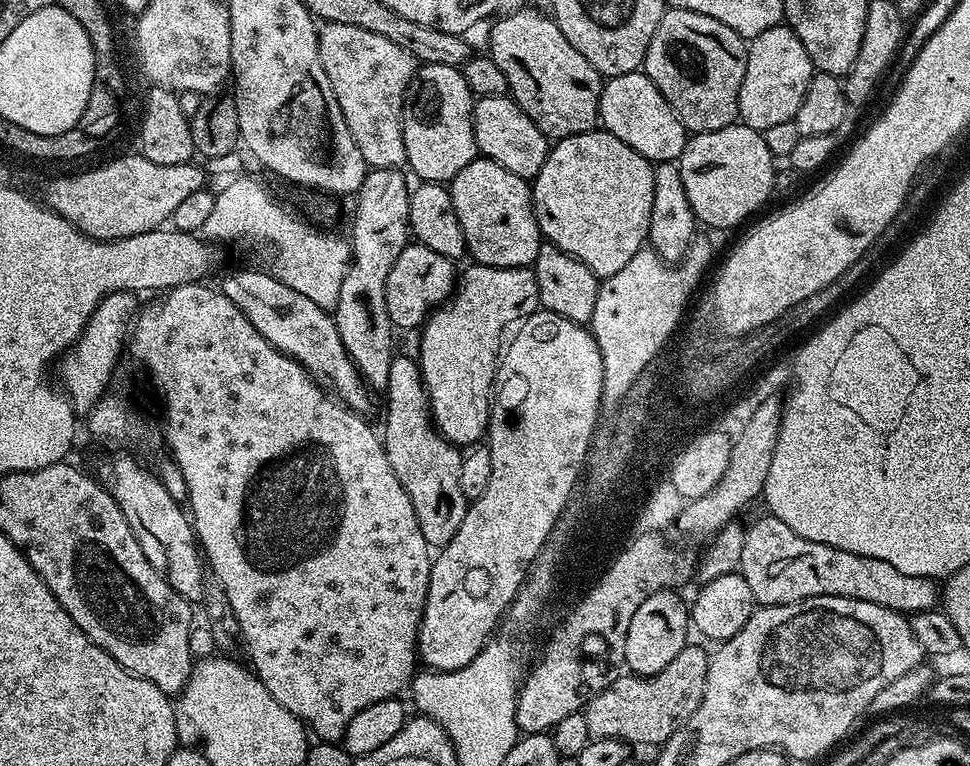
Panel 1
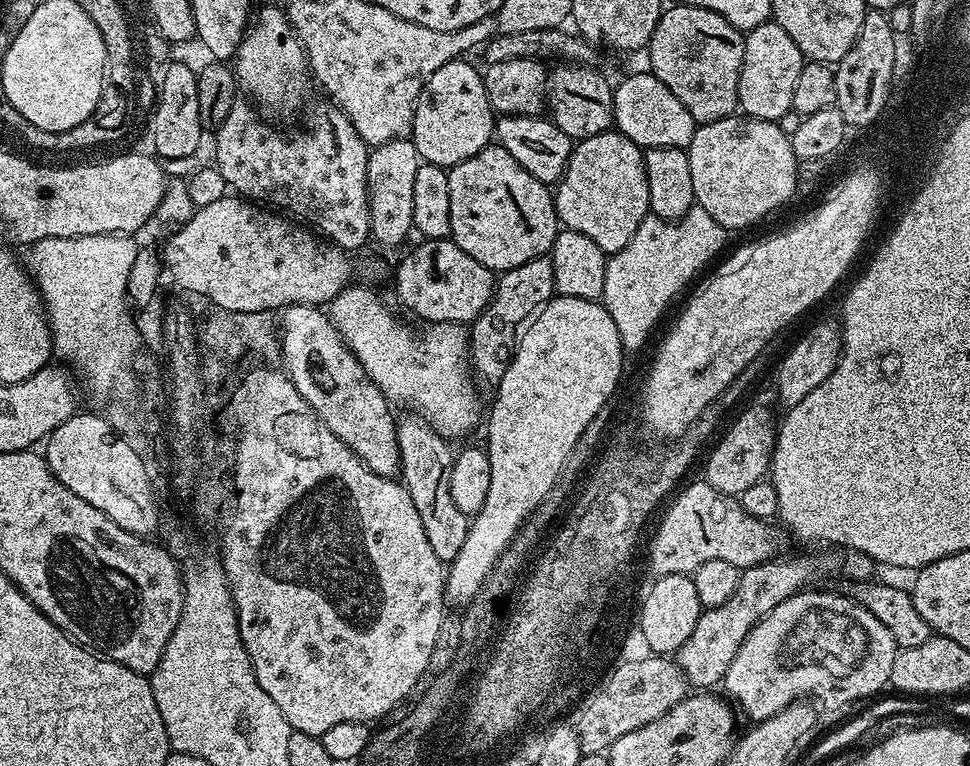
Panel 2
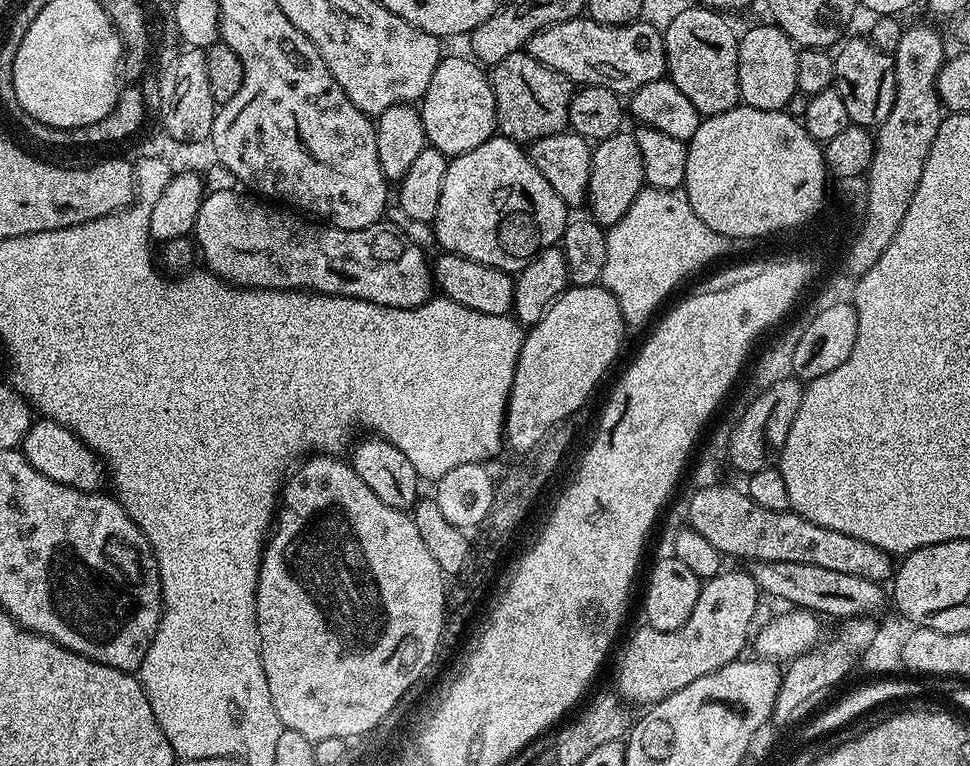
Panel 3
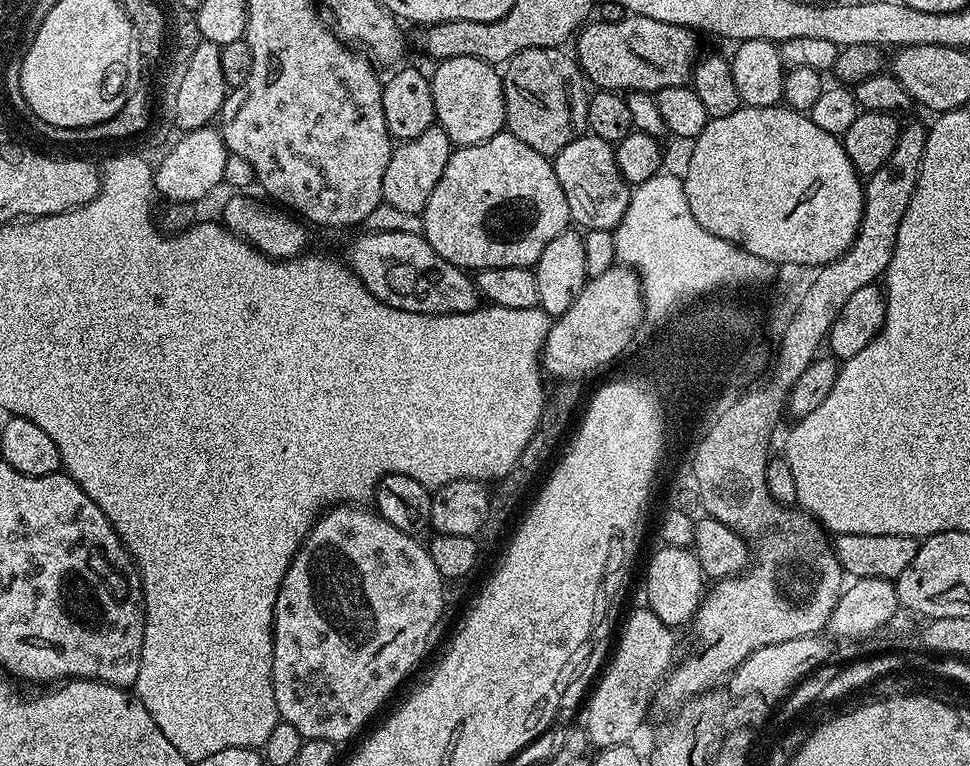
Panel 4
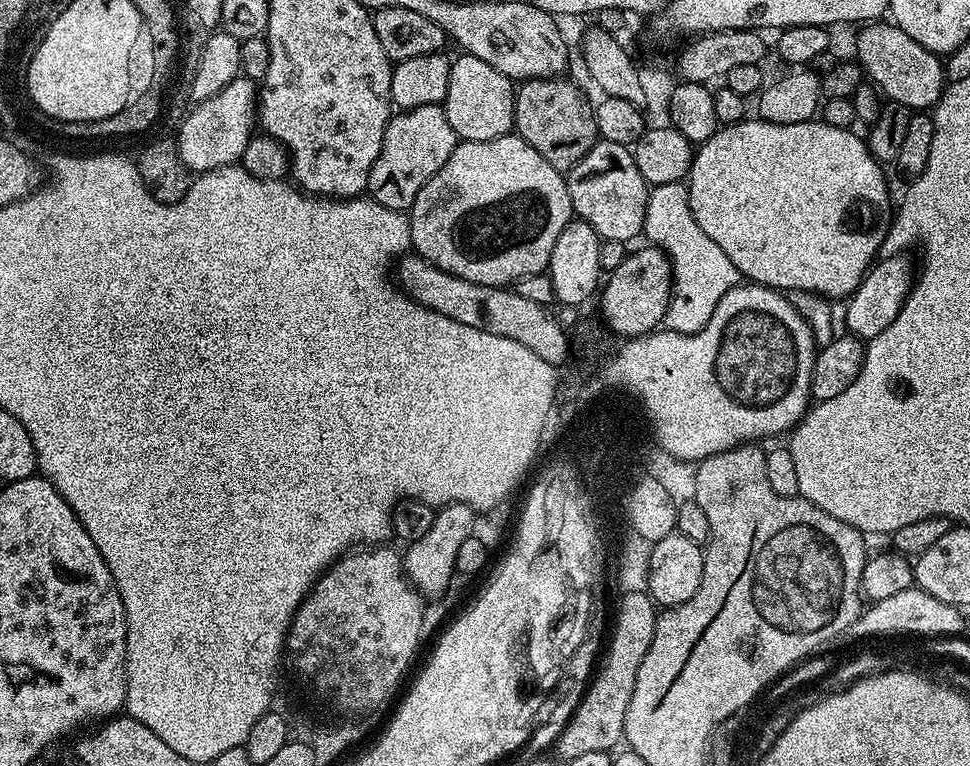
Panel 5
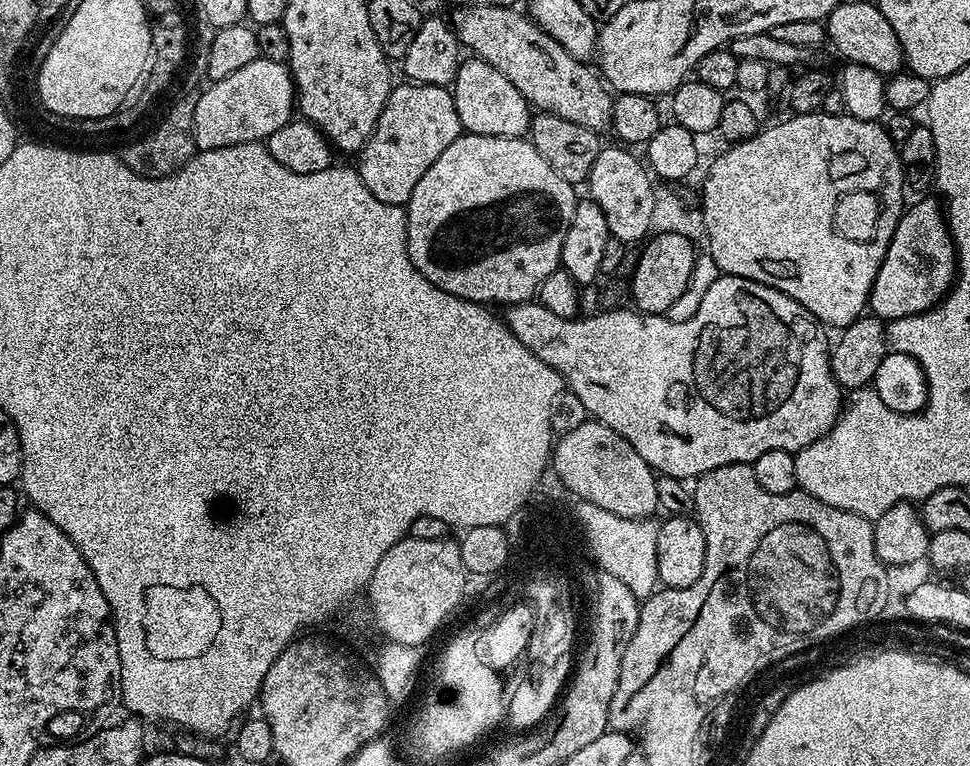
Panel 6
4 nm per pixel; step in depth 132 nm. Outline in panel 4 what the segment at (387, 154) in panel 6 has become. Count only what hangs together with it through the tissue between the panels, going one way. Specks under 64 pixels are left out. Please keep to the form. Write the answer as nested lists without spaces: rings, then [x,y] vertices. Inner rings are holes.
[[[438,126],[423,131],[418,134],[418,138],[397,143],[392,150],[390,166],[386,166],[386,174],[382,174],[383,203],[397,210],[406,210],[406,214],[423,213],[430,194],[434,194],[434,186],[438,186],[438,178],[442,178],[442,170],[446,170],[446,162],[453,150],[452,139]]]

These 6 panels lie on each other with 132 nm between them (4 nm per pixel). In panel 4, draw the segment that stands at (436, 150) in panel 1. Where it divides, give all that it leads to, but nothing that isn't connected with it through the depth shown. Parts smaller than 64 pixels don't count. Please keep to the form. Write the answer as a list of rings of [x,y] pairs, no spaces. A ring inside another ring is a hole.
[[[446,58],[445,60],[439,61],[435,65],[436,69],[430,72],[430,79],[432,81],[432,93],[434,94],[434,110],[436,111],[436,124],[440,127],[445,134],[452,139],[453,145],[463,146],[466,144],[481,144],[486,142],[490,138],[501,135],[505,131],[506,125],[504,123],[504,81],[501,73],[497,71],[493,65],[482,62],[478,58]]]

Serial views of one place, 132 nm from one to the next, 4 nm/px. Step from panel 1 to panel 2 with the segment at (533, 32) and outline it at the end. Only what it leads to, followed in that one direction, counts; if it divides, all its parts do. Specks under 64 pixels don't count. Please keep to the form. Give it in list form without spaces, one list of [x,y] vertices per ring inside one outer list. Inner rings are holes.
[[[564,62],[559,65],[561,68],[557,72],[553,71],[550,76],[550,119],[574,142],[594,138],[594,134],[602,134],[613,127],[614,121],[614,98],[612,97],[614,88],[600,72],[595,72],[595,67],[585,66],[575,62]]]

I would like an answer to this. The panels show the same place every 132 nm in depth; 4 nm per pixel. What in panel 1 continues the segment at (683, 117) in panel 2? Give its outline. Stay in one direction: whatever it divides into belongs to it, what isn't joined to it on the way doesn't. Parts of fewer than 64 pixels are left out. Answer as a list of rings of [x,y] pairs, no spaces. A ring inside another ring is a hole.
[[[643,70],[611,77],[601,87],[599,123],[602,125],[603,131],[614,134],[614,138],[622,138],[622,142],[626,142],[626,146],[630,146],[630,150],[638,150],[638,154],[642,154],[647,160],[653,162],[679,161],[681,154],[684,153],[684,147],[688,145],[690,135],[688,129],[682,126],[678,114],[674,114],[670,102],[666,102],[666,98],[662,98],[658,86],[654,86],[652,79]]]

